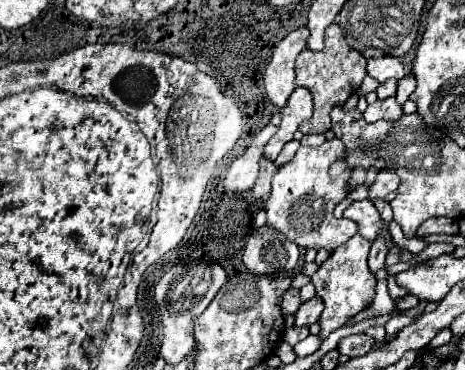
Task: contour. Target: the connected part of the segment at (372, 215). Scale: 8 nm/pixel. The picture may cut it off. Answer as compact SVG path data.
M362 199L362 201L354 201L350 207L344 209L344 217L352 219L358 225L358 233L370 241L376 239L376 235L382 231L384 237L388 237L388 247L394 247L394 243L390 241L390 233L386 229L384 223L380 223L380 215L378 209L372 205L370 199Z

